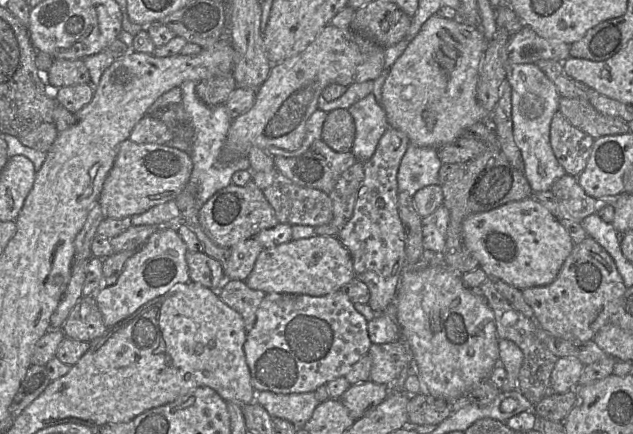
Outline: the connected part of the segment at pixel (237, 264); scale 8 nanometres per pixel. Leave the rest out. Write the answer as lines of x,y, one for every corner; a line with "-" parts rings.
255,238
246,239
232,246
229,259
222,264
225,280
245,281
254,269
263,248

